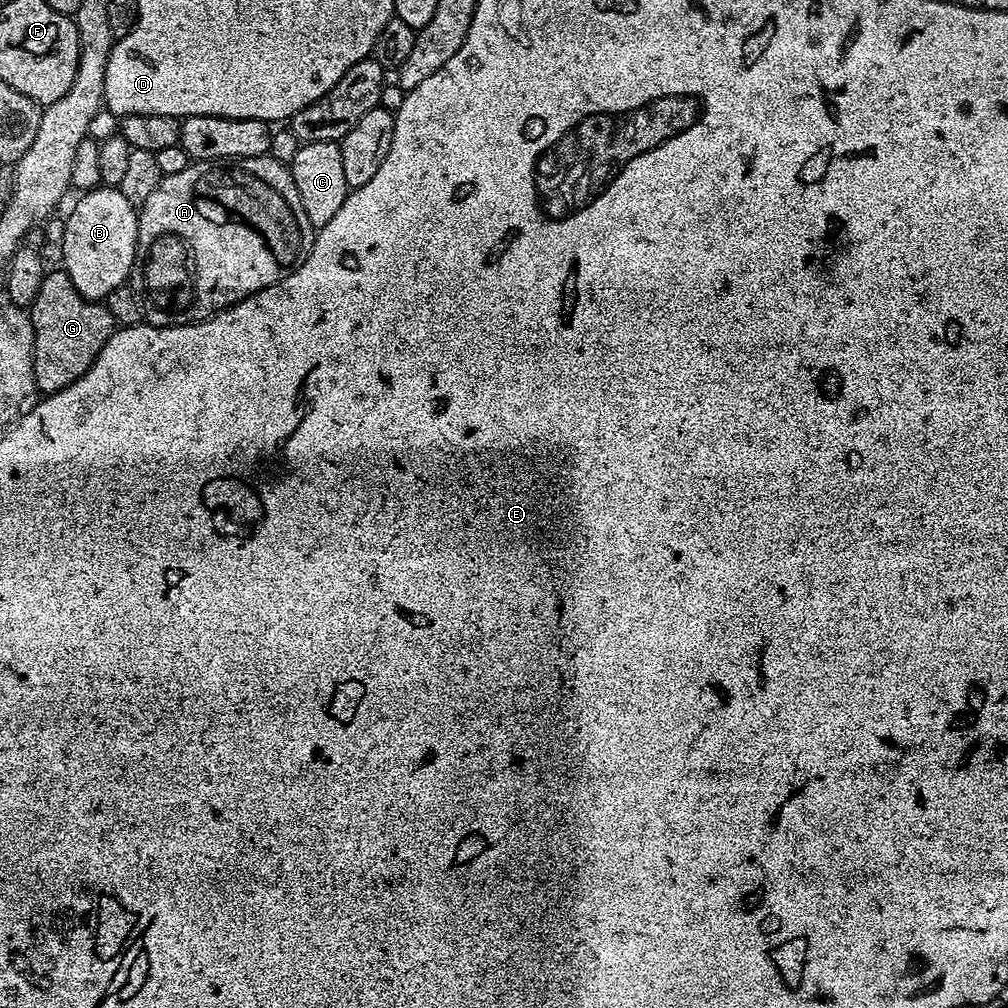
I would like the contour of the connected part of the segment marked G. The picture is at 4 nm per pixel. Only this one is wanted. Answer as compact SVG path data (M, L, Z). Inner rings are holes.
M54 270L50 278L46 278L46 286L42 286L42 294L38 294L38 302L30 309L32 333L36 349L34 350L34 374L37 385L44 388L59 388L61 384L73 380L88 365L96 351L106 342L106 338L118 327L116 315L107 299L95 300L84 296L67 271Z

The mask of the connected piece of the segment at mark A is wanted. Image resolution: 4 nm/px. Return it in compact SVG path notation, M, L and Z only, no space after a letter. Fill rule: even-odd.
M259 156L258 158L246 158L245 160L233 160L227 166L220 162L192 162L186 170L179 174L170 174L163 177L158 186L158 191L140 209L140 241L138 242L138 254L132 267L131 286L142 294L142 306L144 307L144 320L158 328L169 328L175 324L198 324L201 320L209 320L218 312L229 308L231 304L237 304L239 300L245 300L258 290L266 286L274 286L282 278L286 278L306 258L312 249L314 229L310 218L306 218L306 210L302 210L302 198L298 198L298 186L294 186L289 165L273 160L271 156Z

